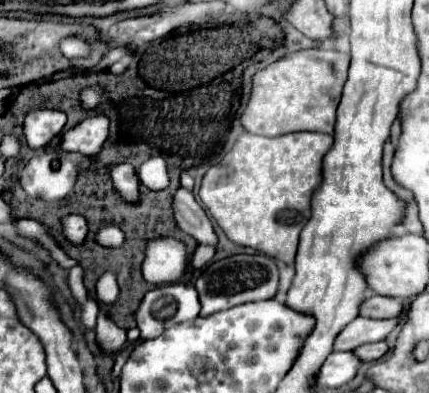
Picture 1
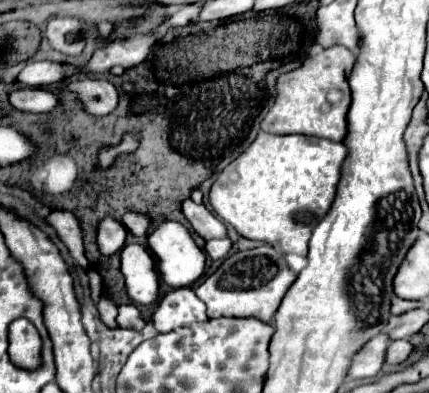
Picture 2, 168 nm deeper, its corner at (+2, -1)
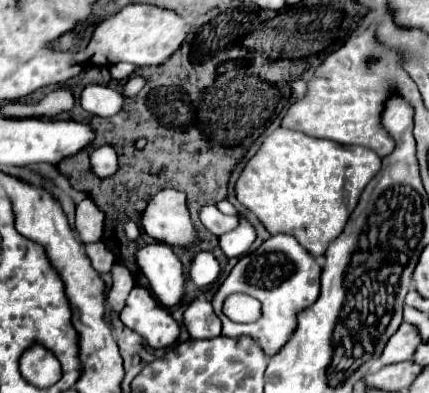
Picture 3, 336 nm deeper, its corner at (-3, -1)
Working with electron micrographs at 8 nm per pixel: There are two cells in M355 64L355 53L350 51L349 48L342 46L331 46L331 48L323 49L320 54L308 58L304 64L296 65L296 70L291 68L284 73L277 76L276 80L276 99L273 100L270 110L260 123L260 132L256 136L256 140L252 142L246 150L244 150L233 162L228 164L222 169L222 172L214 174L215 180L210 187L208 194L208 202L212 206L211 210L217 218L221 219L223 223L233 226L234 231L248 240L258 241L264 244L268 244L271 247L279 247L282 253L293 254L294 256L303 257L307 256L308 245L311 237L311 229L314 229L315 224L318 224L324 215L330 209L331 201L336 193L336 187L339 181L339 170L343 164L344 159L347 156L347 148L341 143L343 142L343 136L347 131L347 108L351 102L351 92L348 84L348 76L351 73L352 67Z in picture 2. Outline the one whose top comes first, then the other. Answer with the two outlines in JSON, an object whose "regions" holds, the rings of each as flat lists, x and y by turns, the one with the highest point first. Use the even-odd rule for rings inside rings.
{"regions":[[[331,46,323,49,320,54,308,58,304,64,296,65,296,70,291,68,277,76,276,99,273,100,270,110,260,123,261,132,267,134,287,135,300,134,318,136,334,142,343,142,343,136,347,131,347,108,351,102,351,92,348,84,348,76,355,64,355,53,349,48]],[[259,132,252,142,233,162,214,174,208,202,211,210,223,223,233,226,234,231,248,240,279,247,282,253,307,256,311,229,318,224,330,209,339,181,339,170,347,156,347,148,318,136,300,134,267,134]]]}

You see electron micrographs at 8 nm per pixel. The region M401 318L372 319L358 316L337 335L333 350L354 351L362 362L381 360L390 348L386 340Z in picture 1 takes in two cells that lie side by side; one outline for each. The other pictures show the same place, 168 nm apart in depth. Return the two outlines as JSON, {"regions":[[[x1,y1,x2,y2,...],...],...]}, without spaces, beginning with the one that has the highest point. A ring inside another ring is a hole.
{"regions":[[[358,316,337,335,333,350,353,351,364,344,384,341,395,329,394,327,400,323,400,320,399,317,372,319]],[[386,340,378,341,377,343,364,344,357,349,353,349,354,353,358,355,362,362,371,363,381,360,381,358,388,354,389,350,390,348,388,343,386,343]]]}

